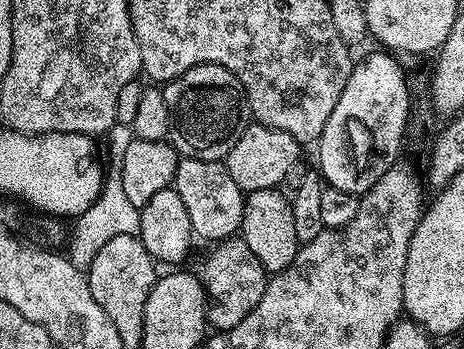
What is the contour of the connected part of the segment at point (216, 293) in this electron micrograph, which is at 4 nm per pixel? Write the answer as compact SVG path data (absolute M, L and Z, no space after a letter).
M240 236L226 238L217 243L206 258L206 267L200 270L202 285L206 287L206 321L215 331L236 328L264 296L268 275L266 269L256 260L252 248Z

